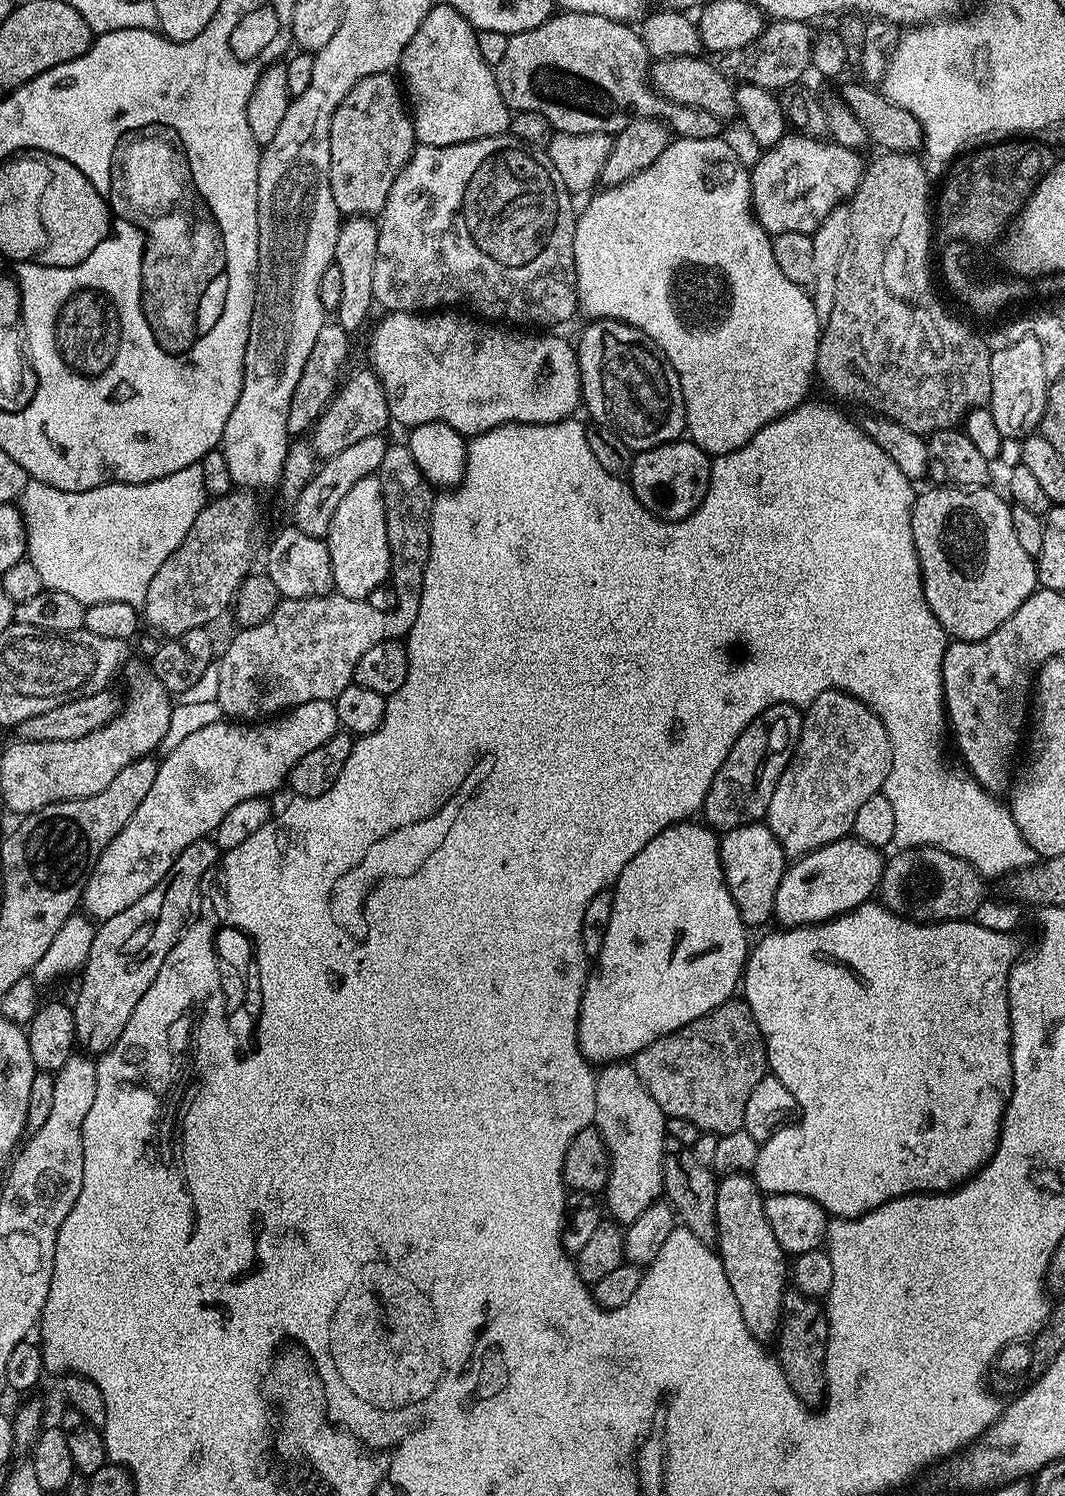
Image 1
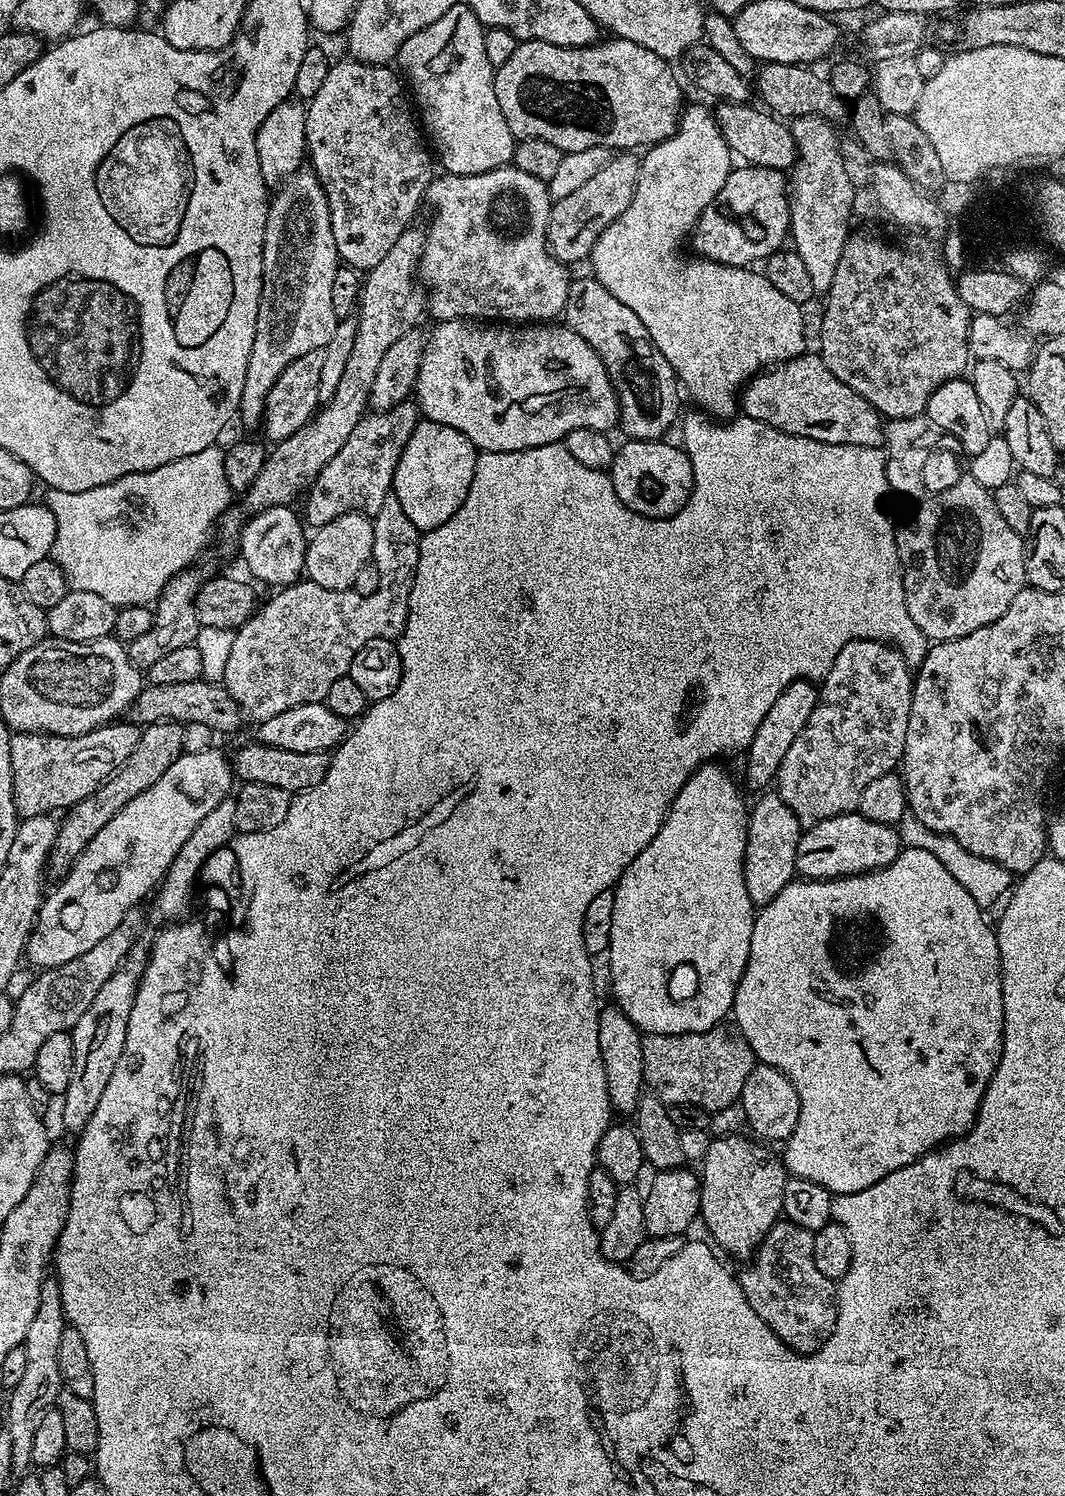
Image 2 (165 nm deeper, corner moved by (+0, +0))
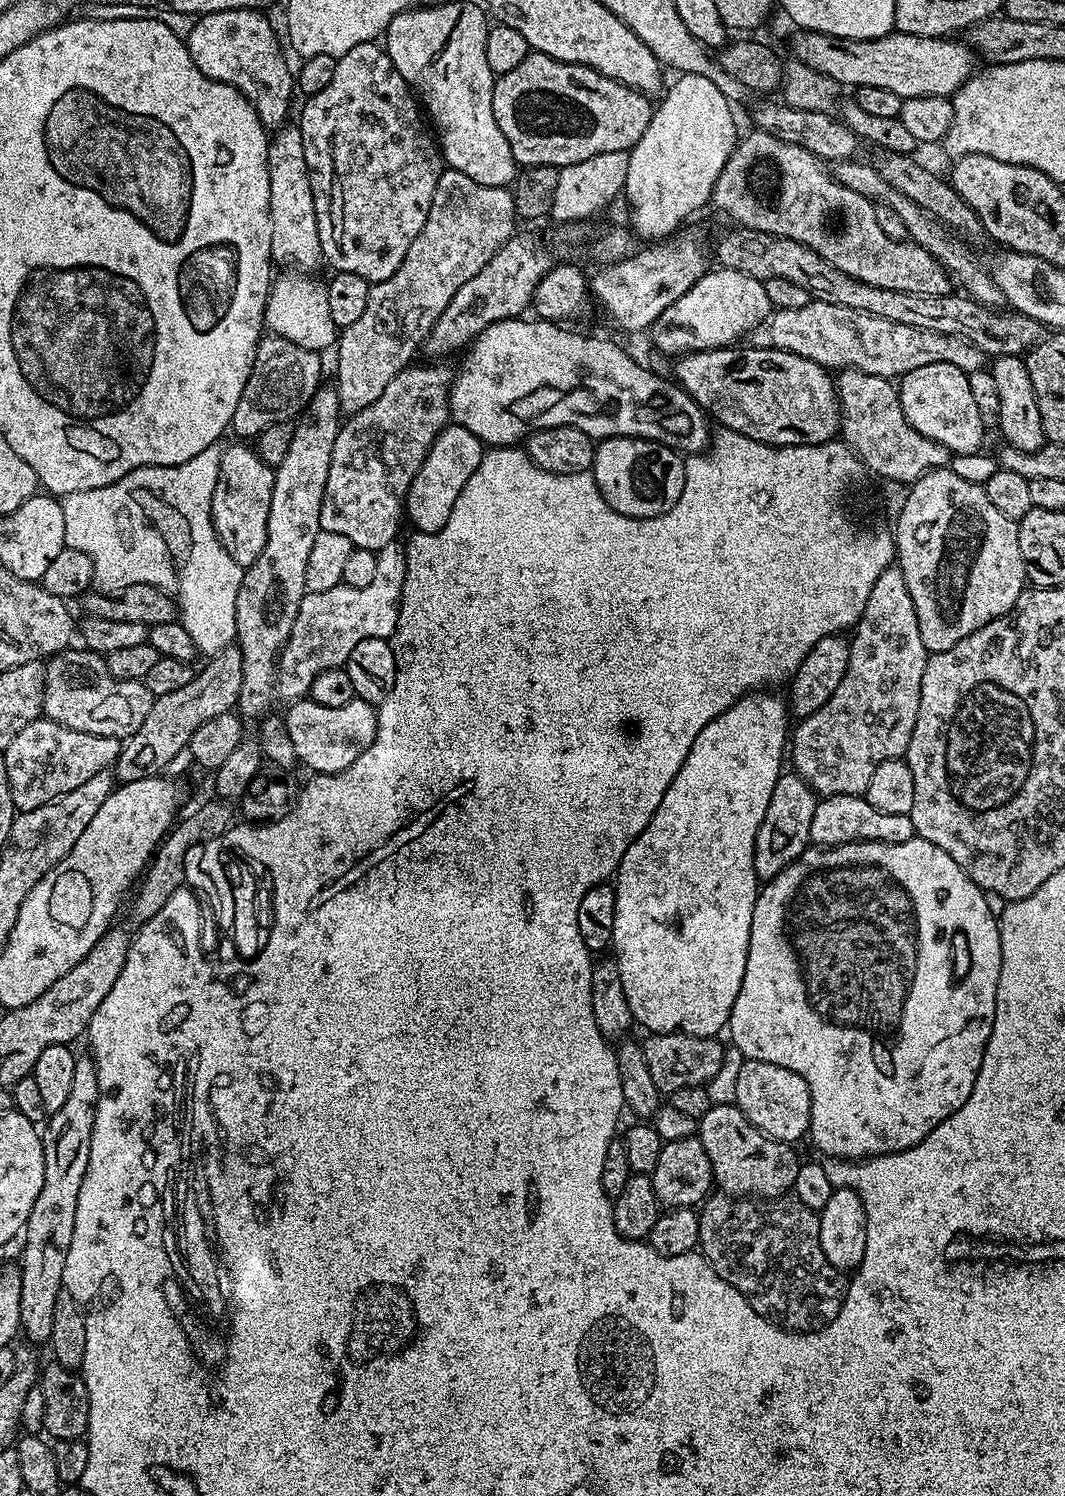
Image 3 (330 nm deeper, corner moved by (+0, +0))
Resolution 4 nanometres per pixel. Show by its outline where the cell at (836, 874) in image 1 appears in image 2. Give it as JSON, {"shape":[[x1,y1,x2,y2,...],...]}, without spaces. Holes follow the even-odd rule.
{"shape":[[857,810,805,827,798,842,796,870,804,878,837,880,839,876,857,876,890,866,901,850,900,833,893,825,870,822]]}

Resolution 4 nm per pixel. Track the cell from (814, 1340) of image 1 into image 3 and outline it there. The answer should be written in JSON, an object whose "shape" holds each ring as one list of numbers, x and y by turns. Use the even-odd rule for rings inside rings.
{"shape":[[712,1194,703,1201,699,1213,699,1251,716,1276,733,1284,762,1318,790,1332,811,1332,838,1318,844,1304,846,1276,826,1262,826,1254,822,1254,822,1242,818,1238,819,1215,802,1206,800,1200,788,1194,775,1198]]}

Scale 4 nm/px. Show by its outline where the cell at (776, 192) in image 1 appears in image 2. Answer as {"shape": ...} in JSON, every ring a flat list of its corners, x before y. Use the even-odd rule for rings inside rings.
{"shape":[[736,166,728,173,718,194,702,210,690,233,690,248,697,257,747,268,781,251,790,236,789,185,783,171,774,168]]}

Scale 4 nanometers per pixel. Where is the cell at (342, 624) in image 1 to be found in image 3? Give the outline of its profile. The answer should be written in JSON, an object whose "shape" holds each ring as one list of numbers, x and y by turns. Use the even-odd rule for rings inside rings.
{"shape":[[393,542,376,553,378,558,378,574,374,574,374,582,370,586,351,588,343,582,337,588,321,592,305,591,302,602,298,606,298,618,294,618,294,630,290,630,290,638,280,651,276,662,276,695,284,702,295,702,305,699,311,693,314,678,322,674,322,670,342,668,347,665,350,650,358,646,358,642,366,642,366,638,382,638,388,640,396,629,400,613,400,595,406,578,406,554,399,543]]}

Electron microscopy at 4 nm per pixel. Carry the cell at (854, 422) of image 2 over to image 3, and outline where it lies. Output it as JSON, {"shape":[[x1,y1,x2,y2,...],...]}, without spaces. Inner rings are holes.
{"shape":[[744,346,683,353,674,364,675,383,690,393,696,405,703,408,713,421,721,420,719,423,731,432,746,434,746,438,754,438,763,444,778,448,787,444,827,444,839,433,840,403,836,397,836,382,829,369,786,350,740,347]]}

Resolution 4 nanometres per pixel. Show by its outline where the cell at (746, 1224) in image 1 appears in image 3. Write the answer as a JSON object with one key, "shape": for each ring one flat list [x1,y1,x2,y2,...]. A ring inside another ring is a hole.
{"shape":[[717,1104,698,1122,698,1135,702,1142,702,1150,710,1158,710,1166,714,1173,714,1184,717,1189,723,1190,729,1196,741,1198,775,1198,785,1195,789,1190,795,1189,796,1148,781,1144,779,1140,772,1140,766,1133,758,1132,748,1119,740,1114,740,1109,730,1104]]}

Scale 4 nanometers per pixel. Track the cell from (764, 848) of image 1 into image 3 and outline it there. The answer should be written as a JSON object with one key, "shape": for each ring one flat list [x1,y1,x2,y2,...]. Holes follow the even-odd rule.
{"shape":[[785,771,774,782,774,794,770,794,770,806,766,806,766,818,762,818,762,826,758,830,758,838,754,846,754,870,760,882,773,880,775,876,790,862,794,862,810,846,810,822,814,818,814,810,818,797,812,787,795,771]]}

